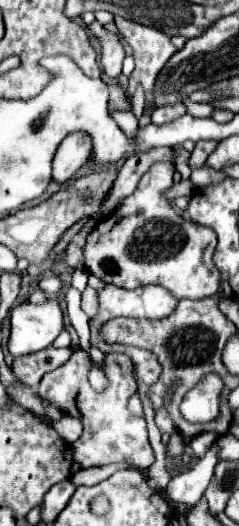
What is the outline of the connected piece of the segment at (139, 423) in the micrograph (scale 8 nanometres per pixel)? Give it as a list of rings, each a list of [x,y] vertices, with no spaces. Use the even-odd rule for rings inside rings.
[[[78,350],[68,364],[48,372],[38,388],[38,394],[48,402],[56,402],[62,410],[72,410],[72,398],[76,402],[76,410],[80,412],[80,420],[84,426],[82,436],[72,444],[72,458],[82,468],[104,466],[104,464],[132,464],[140,468],[150,468],[154,462],[154,452],[148,442],[146,420],[128,410],[128,400],[136,394],[136,382],[132,378],[132,362],[124,354],[106,354],[104,362],[94,362],[84,350]],[[92,368],[98,368],[108,378],[108,388],[98,392],[90,386],[88,374]]]

